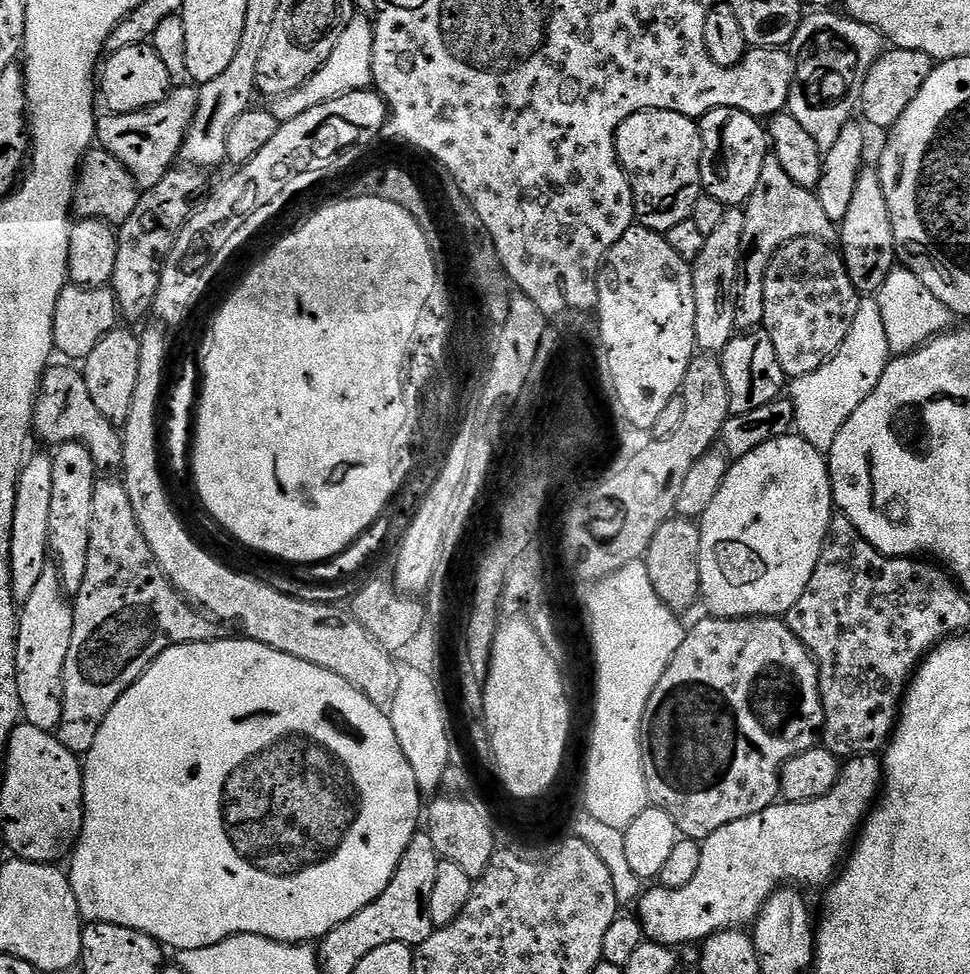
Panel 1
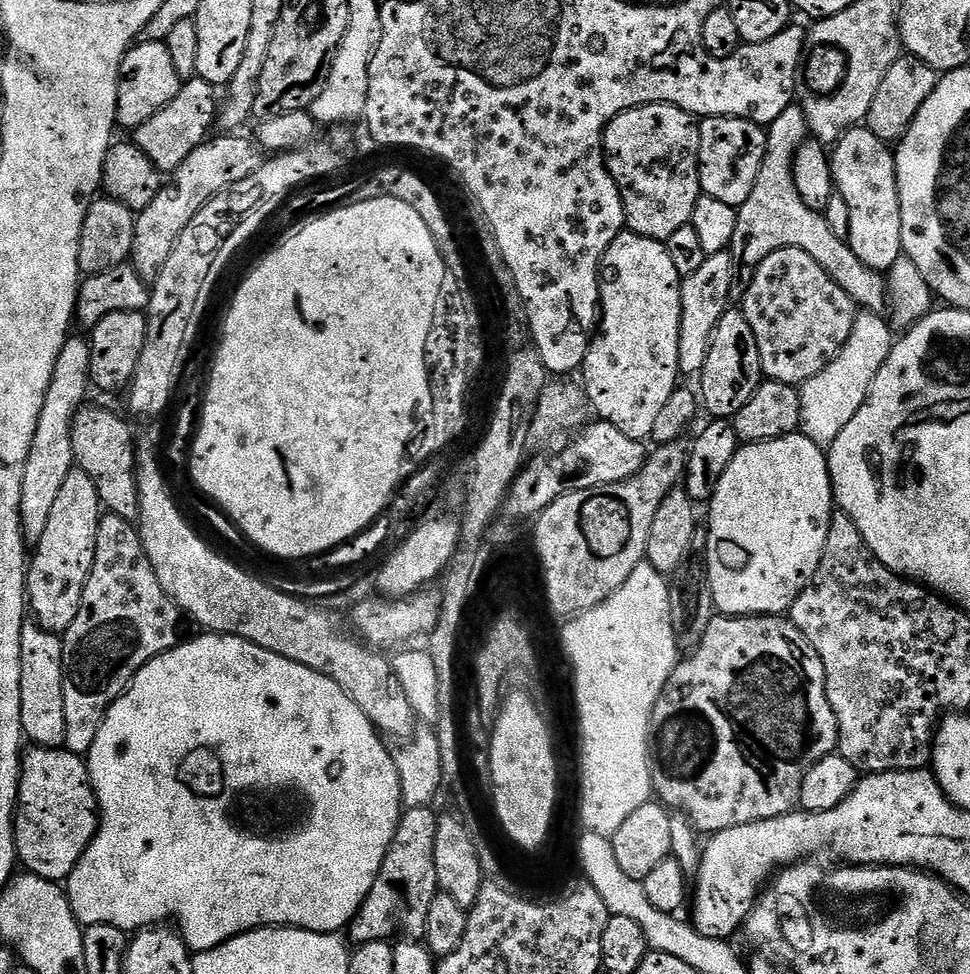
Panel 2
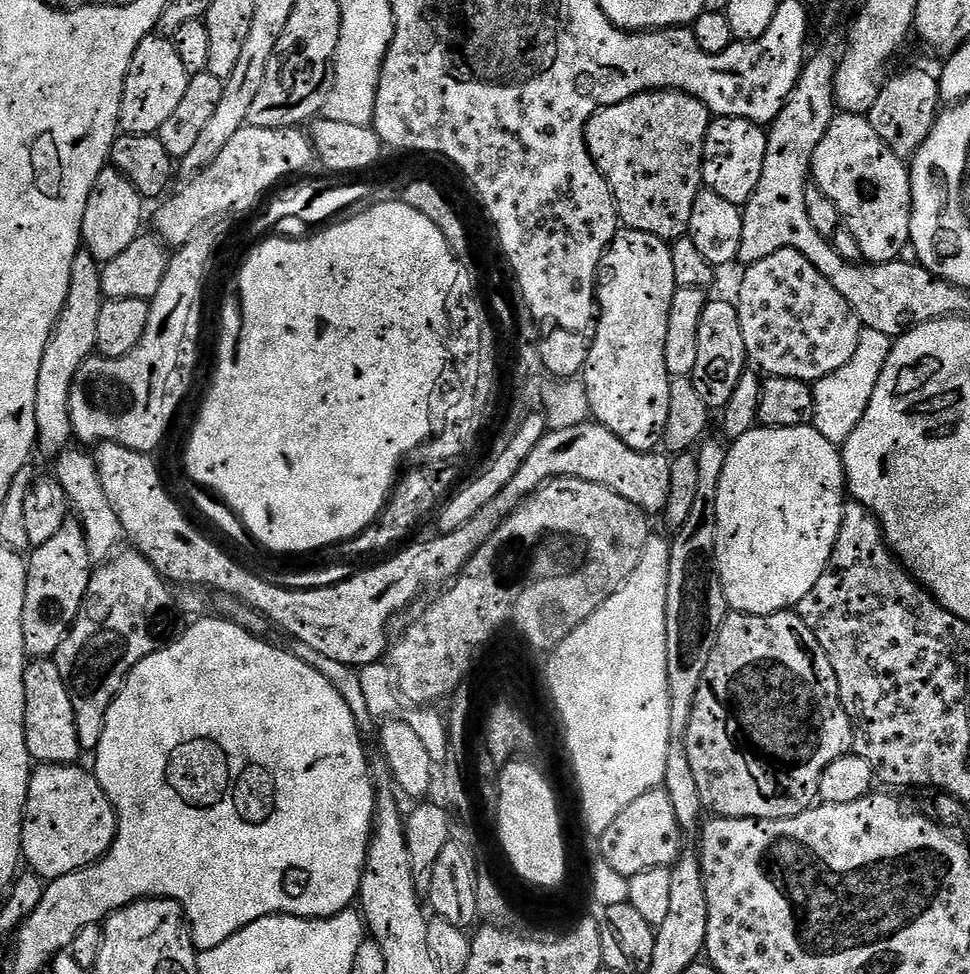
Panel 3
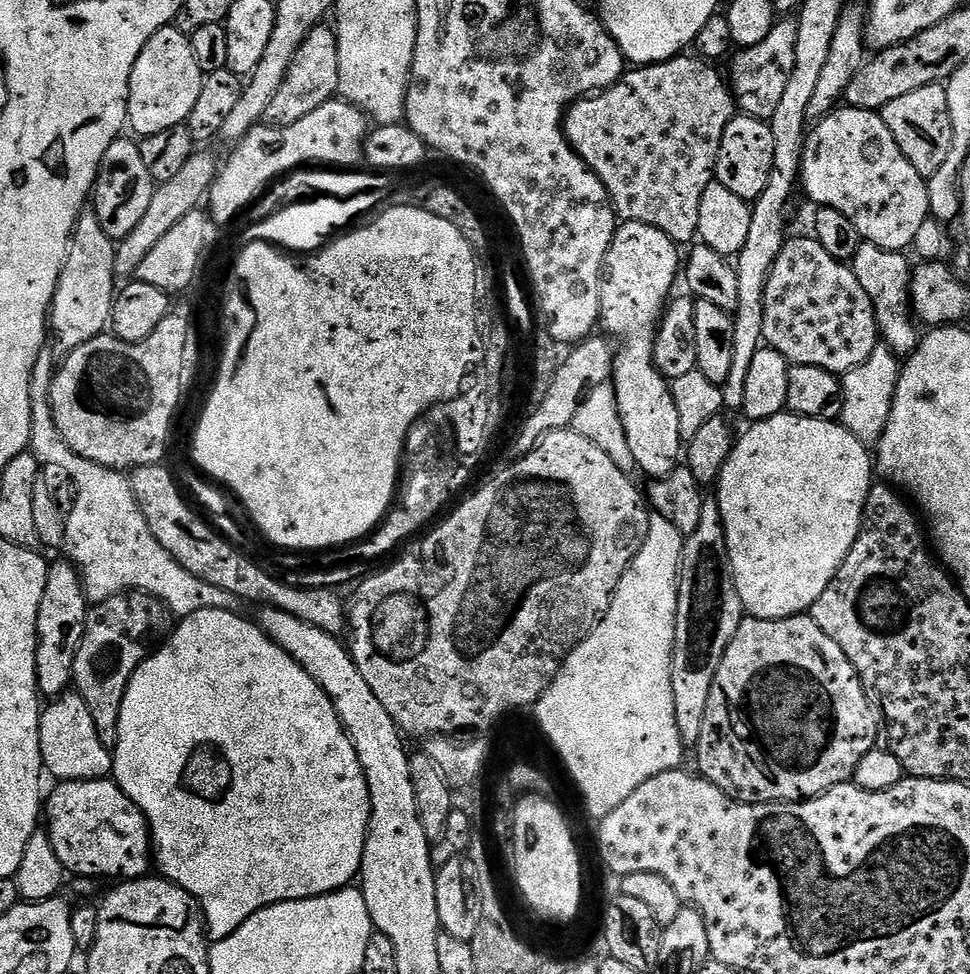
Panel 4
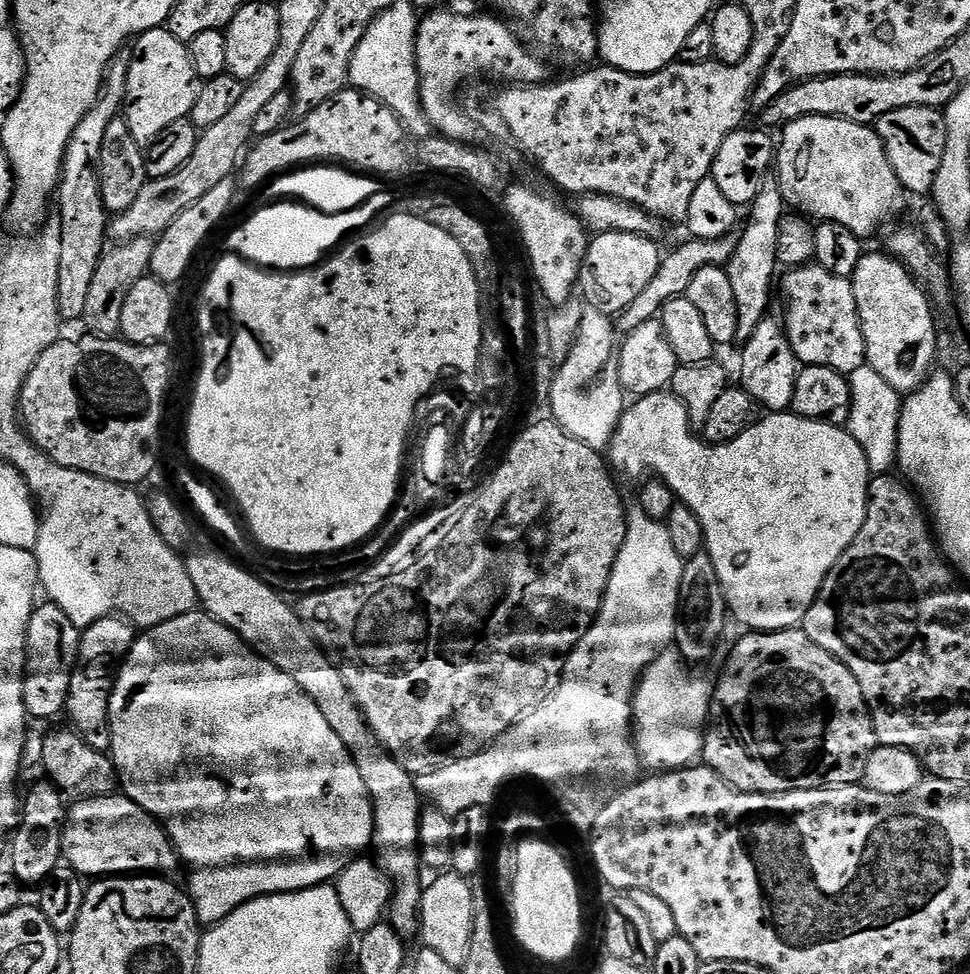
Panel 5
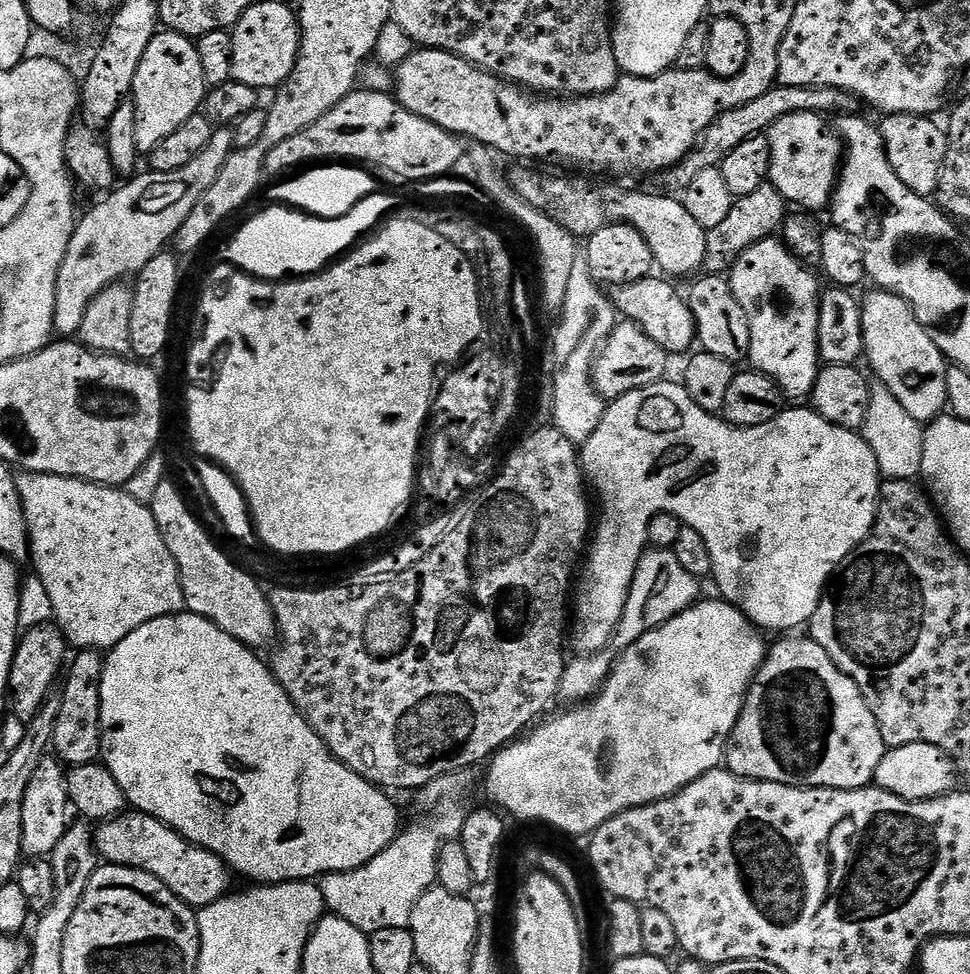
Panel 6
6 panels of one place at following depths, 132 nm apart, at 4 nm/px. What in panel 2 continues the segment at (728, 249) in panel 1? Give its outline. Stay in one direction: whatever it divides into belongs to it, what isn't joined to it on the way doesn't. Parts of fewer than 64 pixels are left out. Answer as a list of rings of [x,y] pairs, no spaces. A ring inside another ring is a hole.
[[[731,251],[708,256],[706,262],[694,274],[683,277],[680,285],[682,294],[682,334],[678,342],[678,366],[685,377],[699,377],[706,366],[706,354],[710,354],[712,335],[730,310],[728,300],[733,299],[734,262]]]

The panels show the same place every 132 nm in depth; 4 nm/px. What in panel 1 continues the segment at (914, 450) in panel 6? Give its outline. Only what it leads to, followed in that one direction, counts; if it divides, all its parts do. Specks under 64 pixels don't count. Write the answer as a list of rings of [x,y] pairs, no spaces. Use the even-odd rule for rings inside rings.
[[[872,294],[861,295],[858,314],[854,314],[854,322],[850,322],[850,334],[846,334],[842,346],[838,346],[836,353],[822,366],[818,366],[818,370],[797,376],[791,381],[790,399],[796,419],[794,428],[799,436],[810,442],[814,450],[825,454],[831,452],[834,438],[838,438],[838,430],[842,430],[842,426],[850,422],[850,414],[854,414],[854,410],[858,410],[858,406],[870,398],[889,359],[880,301]]]

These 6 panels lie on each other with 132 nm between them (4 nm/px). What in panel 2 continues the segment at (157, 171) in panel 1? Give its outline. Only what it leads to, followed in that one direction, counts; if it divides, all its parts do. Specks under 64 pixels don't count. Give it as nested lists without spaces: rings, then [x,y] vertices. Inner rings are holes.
[[[199,78],[185,80],[181,83],[174,102],[170,102],[150,122],[142,122],[142,126],[134,129],[134,143],[140,147],[142,154],[160,169],[161,173],[171,174],[175,168],[186,162],[186,157],[205,140],[209,139],[208,132],[218,120],[217,89],[210,82]]]

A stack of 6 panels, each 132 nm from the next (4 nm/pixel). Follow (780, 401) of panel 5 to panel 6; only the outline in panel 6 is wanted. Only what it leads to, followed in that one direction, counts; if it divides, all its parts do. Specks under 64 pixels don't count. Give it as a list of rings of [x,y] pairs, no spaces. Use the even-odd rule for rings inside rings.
[[[769,238],[758,242],[754,246],[750,246],[750,250],[743,252],[738,257],[730,271],[727,273],[726,279],[728,284],[734,290],[734,298],[738,298],[738,302],[742,306],[742,310],[746,310],[749,320],[752,321],[750,326],[750,350],[748,351],[748,360],[750,361],[751,367],[757,372],[766,374],[770,377],[776,385],[784,391],[784,399],[788,402],[804,402],[809,399],[814,390],[814,382],[818,378],[820,369],[822,367],[822,361],[820,358],[820,347],[818,346],[818,314],[820,313],[820,294],[822,291],[822,285],[816,281],[816,276],[811,267],[806,265],[793,254],[790,249],[784,244],[783,239],[780,238]]]

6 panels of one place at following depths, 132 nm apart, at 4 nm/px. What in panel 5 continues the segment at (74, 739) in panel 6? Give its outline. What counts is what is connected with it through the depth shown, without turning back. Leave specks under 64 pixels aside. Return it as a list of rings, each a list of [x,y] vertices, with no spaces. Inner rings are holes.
[[[118,615],[102,618],[80,633],[80,653],[72,668],[65,713],[71,722],[69,725],[96,752],[107,753],[111,749],[109,699],[112,696],[118,665],[131,650],[137,635],[132,621]]]

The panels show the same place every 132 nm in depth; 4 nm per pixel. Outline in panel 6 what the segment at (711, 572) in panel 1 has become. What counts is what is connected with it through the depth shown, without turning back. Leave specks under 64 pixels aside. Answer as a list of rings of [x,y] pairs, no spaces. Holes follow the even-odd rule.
[[[668,383],[642,386],[638,390],[630,390],[630,394],[622,394],[617,400],[611,401],[604,409],[604,417],[598,424],[598,428],[590,434],[578,452],[584,479],[591,487],[592,484],[596,487],[596,496],[600,499],[600,517],[597,520],[595,517],[590,547],[586,552],[588,576],[582,577],[581,580],[579,577],[574,588],[574,619],[570,624],[570,640],[571,643],[572,640],[576,643],[575,651],[580,654],[602,652],[609,647],[607,644],[613,643],[616,627],[622,618],[622,610],[626,606],[626,598],[632,585],[632,575],[640,557],[646,551],[648,527],[659,512],[674,514],[674,518],[678,518],[683,527],[693,528],[698,530],[698,534],[702,534],[702,542],[706,542],[706,550],[710,554],[712,563],[711,579],[716,580],[717,586],[720,587],[719,595],[729,604],[733,604],[739,612],[744,613],[755,627],[780,632],[776,634],[787,633],[784,632],[787,628],[796,628],[799,624],[807,625],[811,621],[820,601],[820,595],[824,593],[825,586],[832,579],[832,573],[872,533],[872,527],[876,521],[876,507],[880,501],[882,477],[878,470],[878,462],[874,458],[874,450],[870,450],[870,446],[859,431],[851,432],[842,426],[834,426],[808,406],[789,407],[762,426],[736,428],[719,415],[702,410],[702,406],[698,406],[698,402],[690,398],[683,383]]]

